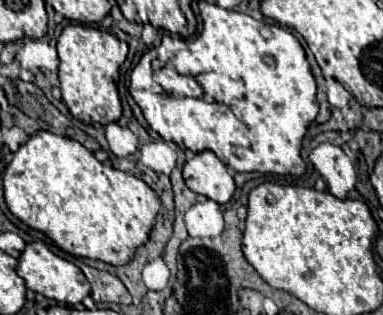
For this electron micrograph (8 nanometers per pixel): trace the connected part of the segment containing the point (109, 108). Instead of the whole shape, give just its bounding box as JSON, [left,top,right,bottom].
[58,22,128,124]

